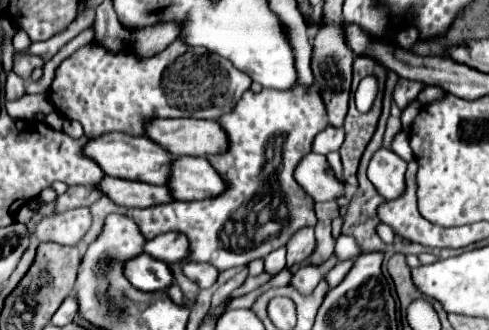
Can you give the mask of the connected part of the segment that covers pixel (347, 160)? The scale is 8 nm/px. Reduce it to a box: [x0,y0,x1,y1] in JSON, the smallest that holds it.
[338,97,380,189]

